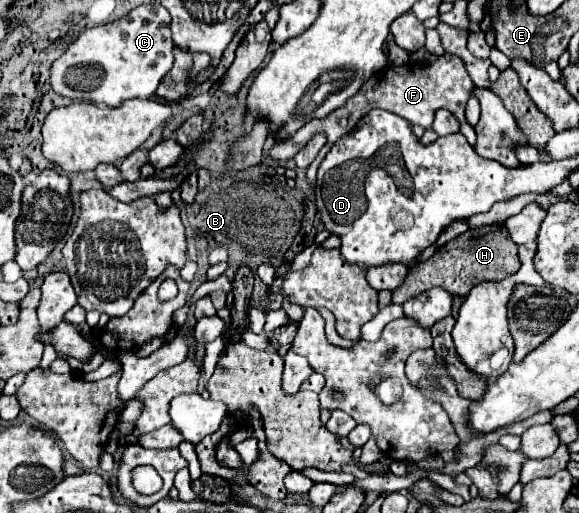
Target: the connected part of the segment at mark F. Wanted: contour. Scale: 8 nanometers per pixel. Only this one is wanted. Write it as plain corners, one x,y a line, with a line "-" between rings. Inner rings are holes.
442,54
434,64
428,64
428,66
414,66
414,64
404,64
400,68
388,66
388,68
376,72
372,78
368,78
362,84
362,88
358,90
358,94
354,94
354,98
348,98
346,106
342,106
342,110
340,110
344,114
332,114
322,120
312,119
292,136
292,140
275,142
268,154
278,163
284,163
293,159
294,154
318,133
326,134
328,140
334,144
340,136
348,134
360,122
360,118
364,114
368,114
372,108
382,108
382,110
394,112
394,114
406,118
410,124
418,124
422,128
432,126
432,116
438,108
446,108
460,120
462,130
464,130
462,134
468,138
470,145
474,146
477,135
474,134
474,126
470,126
464,116
464,108
466,108
466,102
468,102
472,90
474,90
474,84
470,82
470,74
466,72
466,66
464,66
462,58
458,58
454,54

